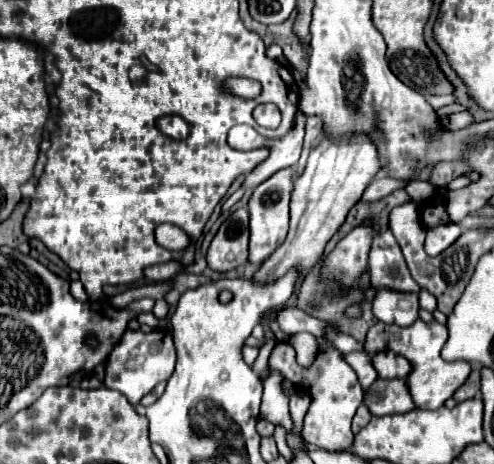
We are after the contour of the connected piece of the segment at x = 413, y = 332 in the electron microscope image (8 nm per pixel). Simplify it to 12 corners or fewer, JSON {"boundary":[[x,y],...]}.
{"boundary":[[378,321],[366,351],[408,359],[416,409],[434,411],[466,381],[470,365],[440,357],[438,321]]}

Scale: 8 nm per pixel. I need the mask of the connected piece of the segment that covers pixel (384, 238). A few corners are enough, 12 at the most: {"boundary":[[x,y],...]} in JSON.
{"boundary":[[388,225],[372,239],[372,285],[416,291]]}

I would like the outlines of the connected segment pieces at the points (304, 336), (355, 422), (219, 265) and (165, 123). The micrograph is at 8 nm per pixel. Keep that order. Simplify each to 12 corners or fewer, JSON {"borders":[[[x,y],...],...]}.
{"borders":[[[296,333],[290,339],[298,363],[308,369],[318,353],[310,333]],[[360,407],[352,419],[352,431],[356,435],[368,425],[372,415]],[[236,209],[206,253],[208,267],[228,271],[246,263],[249,213]],[[178,115],[160,117],[160,131],[168,137],[186,139],[190,123]]]}

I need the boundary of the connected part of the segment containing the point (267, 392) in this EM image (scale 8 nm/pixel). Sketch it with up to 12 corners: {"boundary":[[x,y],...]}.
{"boundary":[[268,369],[262,379],[260,417],[290,431],[284,377]]}

